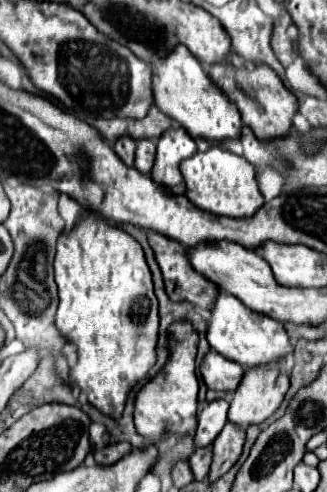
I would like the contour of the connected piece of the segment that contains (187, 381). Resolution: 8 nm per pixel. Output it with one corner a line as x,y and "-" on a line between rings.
182,320
182,324
174,324
174,328
170,328
170,362
166,362
164,368
138,390
134,400
134,424
142,436
160,438
164,430
184,436
196,428
196,350
198,332
194,332
186,320

